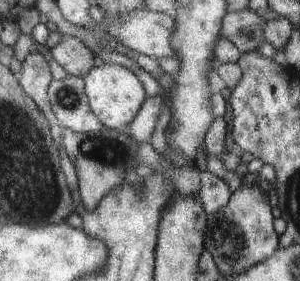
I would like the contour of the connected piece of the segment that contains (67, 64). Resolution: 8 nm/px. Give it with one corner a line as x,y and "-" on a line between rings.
66,34
62,43
52,49
55,60
67,70
68,75
85,78
92,69
96,56
94,51
79,37

